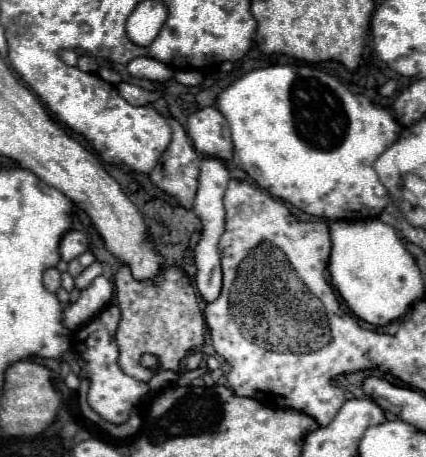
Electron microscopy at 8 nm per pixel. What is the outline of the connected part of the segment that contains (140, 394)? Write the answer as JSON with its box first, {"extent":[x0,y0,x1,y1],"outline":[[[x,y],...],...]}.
{"extent":[73,304,149,424],"outline":[[[109,304],[97,318],[93,318],[87,326],[79,328],[75,334],[73,334],[73,342],[77,348],[73,348],[75,352],[79,352],[81,360],[85,362],[81,366],[81,378],[87,378],[91,384],[89,384],[89,394],[87,394],[87,402],[89,406],[107,422],[111,424],[123,424],[129,420],[129,414],[139,406],[139,402],[149,396],[149,384],[147,382],[139,382],[131,376],[127,376],[125,372],[121,372],[121,368],[117,366],[117,356],[119,356],[119,350],[117,350],[117,344],[113,340],[113,334],[117,330],[117,324],[119,324],[119,318],[121,318],[121,312],[119,312],[119,306],[115,304]]]}

